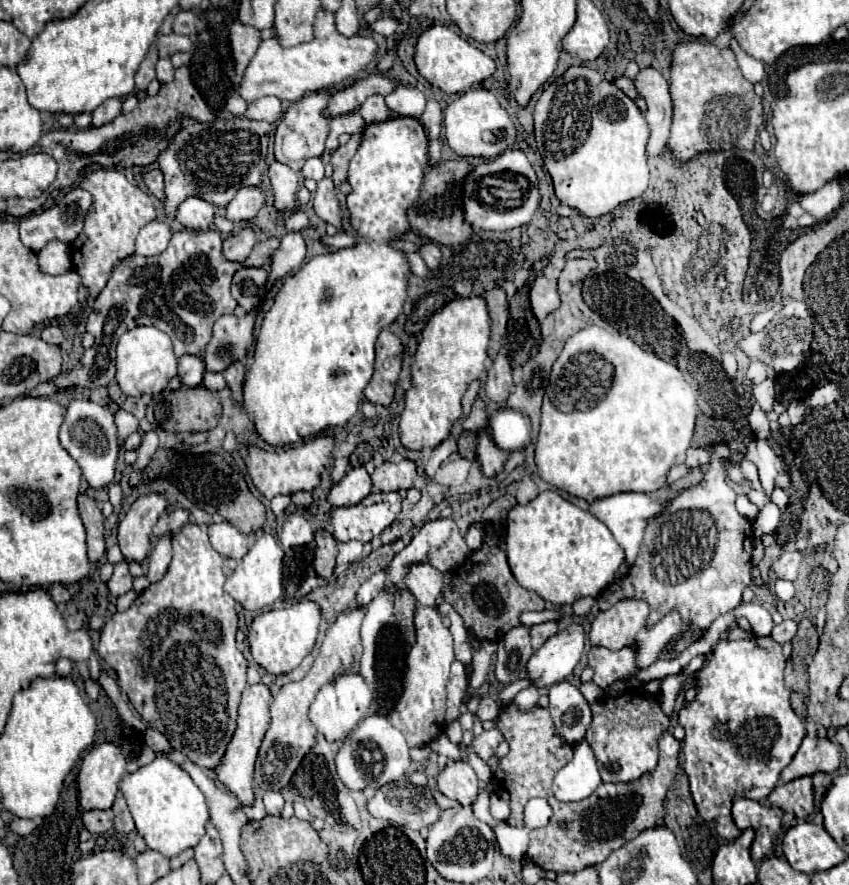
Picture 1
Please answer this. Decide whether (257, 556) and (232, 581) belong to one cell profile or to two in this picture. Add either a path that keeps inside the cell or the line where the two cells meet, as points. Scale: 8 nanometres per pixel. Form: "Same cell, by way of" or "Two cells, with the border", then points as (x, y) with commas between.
Same cell, by way of (248, 564), (246, 579)

